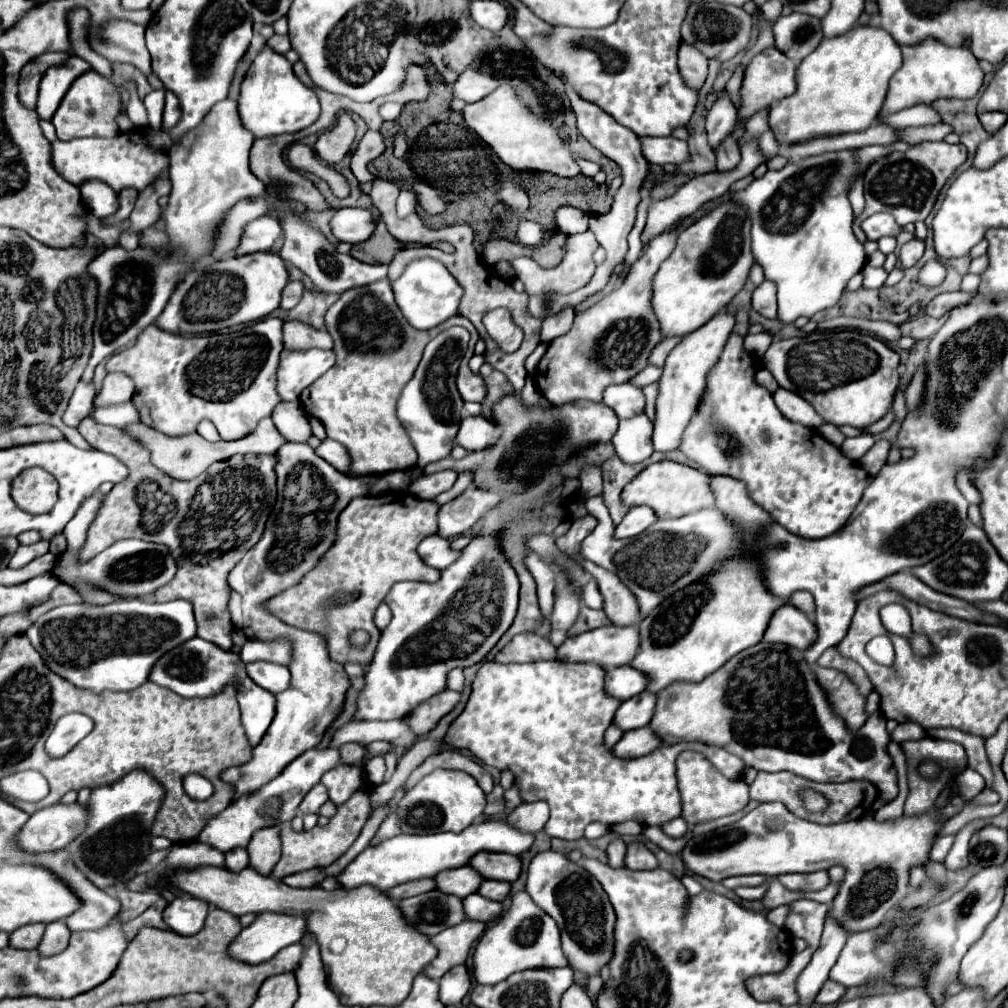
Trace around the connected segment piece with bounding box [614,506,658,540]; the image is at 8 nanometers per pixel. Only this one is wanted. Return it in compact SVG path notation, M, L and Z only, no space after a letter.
M636 506L630 508L630 512L626 514L626 518L616 526L614 530L614 538L616 540L624 540L624 538L632 538L638 536L640 532L644 532L650 524L654 524L658 518L654 516L652 508L646 506Z

